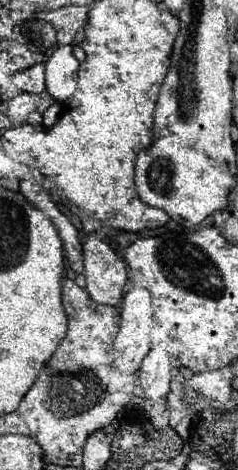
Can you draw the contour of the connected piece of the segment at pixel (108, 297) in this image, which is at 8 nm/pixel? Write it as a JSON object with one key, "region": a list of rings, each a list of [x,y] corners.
{"region":[[[89,235],[83,245],[87,293],[95,303],[117,305],[127,283],[127,263],[103,239]]]}

